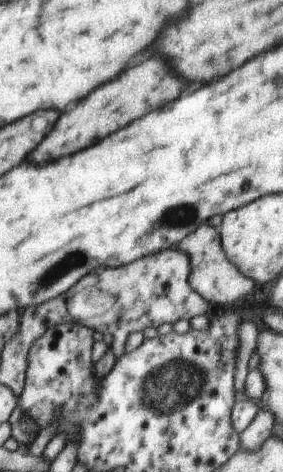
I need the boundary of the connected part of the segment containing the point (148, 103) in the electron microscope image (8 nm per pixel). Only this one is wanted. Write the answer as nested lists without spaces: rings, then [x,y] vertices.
[[[158,56],[148,58],[142,64],[126,70],[122,76],[118,76],[110,84],[96,88],[90,96],[80,100],[72,110],[64,112],[58,118],[58,124],[52,128],[52,132],[38,144],[38,148],[34,148],[32,158],[36,164],[44,164],[44,162],[54,162],[64,156],[86,150],[94,146],[98,140],[128,126],[136,118],[142,118],[150,110],[162,108],[166,100],[170,102],[176,100],[184,88],[186,88],[186,82],[174,76],[170,66],[162,58]]]

